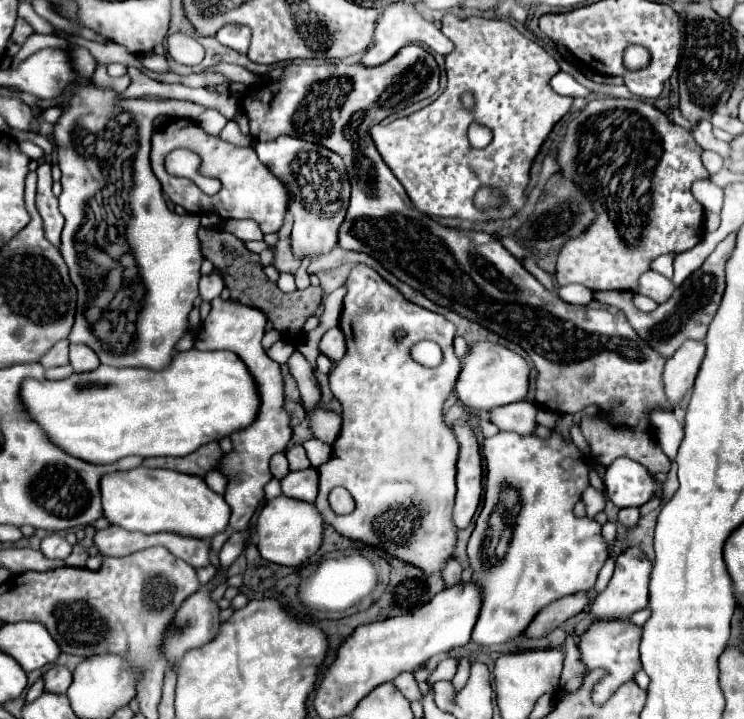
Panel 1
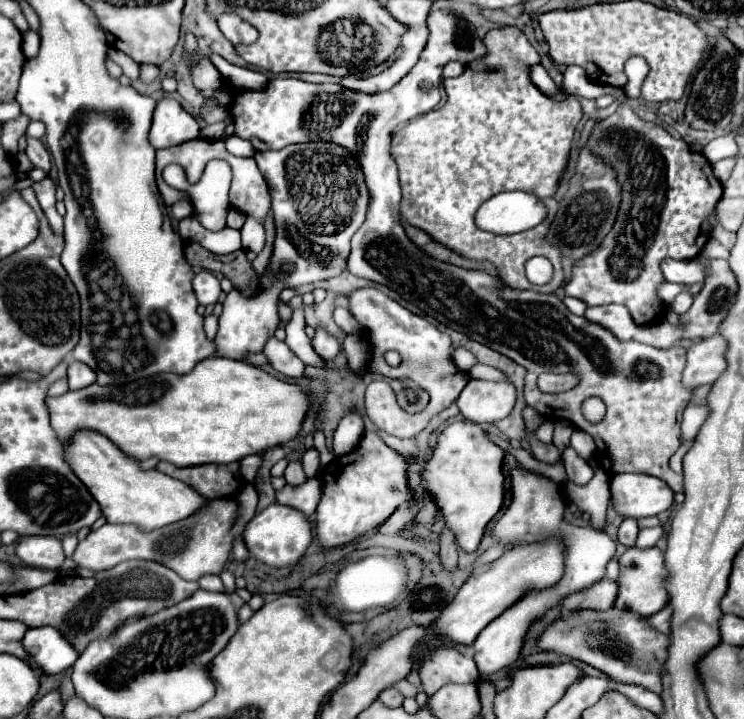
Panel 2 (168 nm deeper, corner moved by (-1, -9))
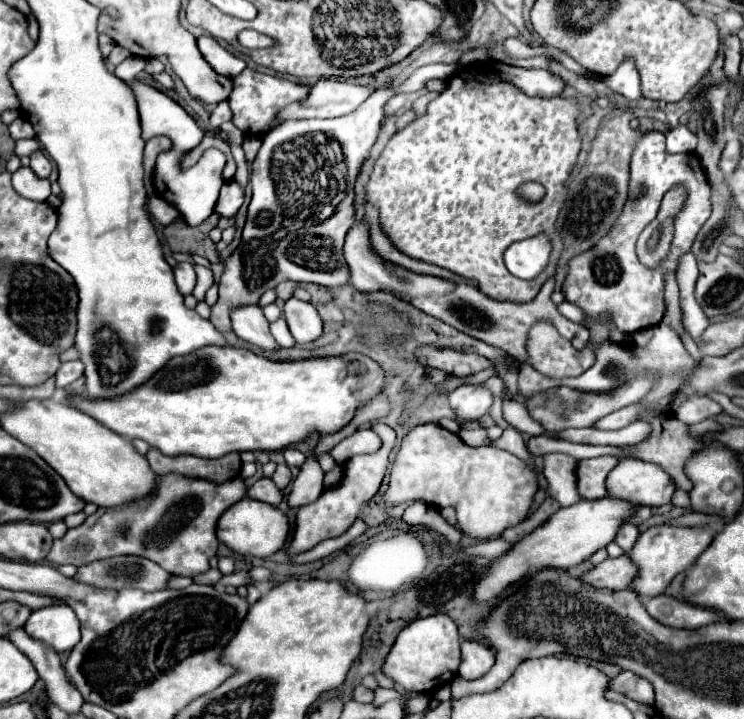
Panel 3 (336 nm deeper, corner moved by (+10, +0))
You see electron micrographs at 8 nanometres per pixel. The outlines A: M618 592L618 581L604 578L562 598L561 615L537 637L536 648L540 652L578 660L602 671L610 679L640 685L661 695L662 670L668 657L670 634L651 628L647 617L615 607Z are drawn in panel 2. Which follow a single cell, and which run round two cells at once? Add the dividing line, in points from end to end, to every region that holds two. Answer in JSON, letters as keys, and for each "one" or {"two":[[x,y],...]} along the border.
{"A":{"two":[[613,606],[604,610],[579,608],[561,613]]}}

